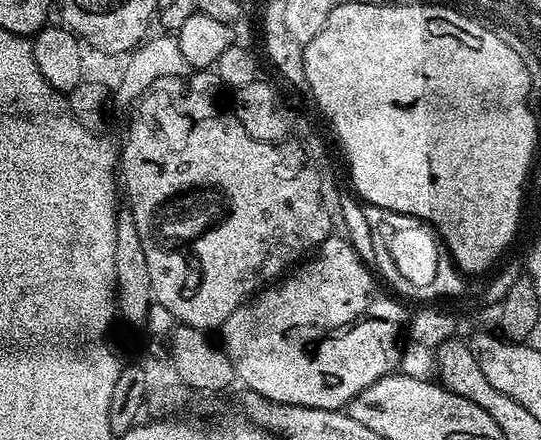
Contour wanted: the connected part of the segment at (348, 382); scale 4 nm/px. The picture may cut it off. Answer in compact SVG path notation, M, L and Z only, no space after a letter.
M329 235L308 259L279 282L269 283L245 300L226 318L222 347L234 366L236 380L244 383L249 393L283 404L340 410L366 385L389 375L399 365L402 348L396 343L400 331L403 333L406 328L406 312L376 285L373 269L360 259L343 235Z

